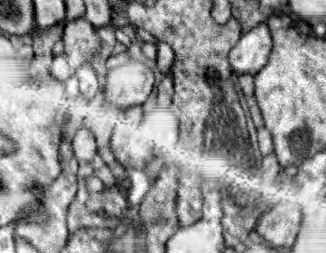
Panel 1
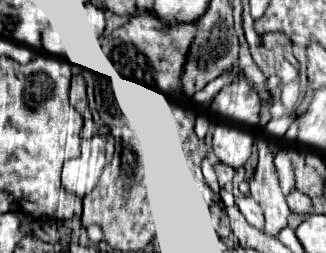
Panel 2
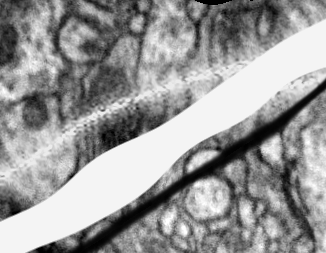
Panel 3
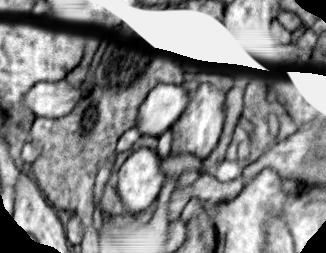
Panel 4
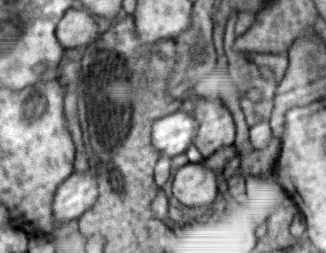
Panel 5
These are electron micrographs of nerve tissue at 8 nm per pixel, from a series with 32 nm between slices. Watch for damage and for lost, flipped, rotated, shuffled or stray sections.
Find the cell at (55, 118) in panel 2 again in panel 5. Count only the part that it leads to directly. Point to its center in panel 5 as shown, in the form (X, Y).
(19, 154)

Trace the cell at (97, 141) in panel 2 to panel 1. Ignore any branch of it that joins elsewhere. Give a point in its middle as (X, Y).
(252, 51)

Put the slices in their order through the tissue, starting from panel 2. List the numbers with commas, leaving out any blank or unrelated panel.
2, 4, 5, 1, 3

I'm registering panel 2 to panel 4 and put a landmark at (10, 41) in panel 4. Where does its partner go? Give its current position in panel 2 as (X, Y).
(13, 143)

